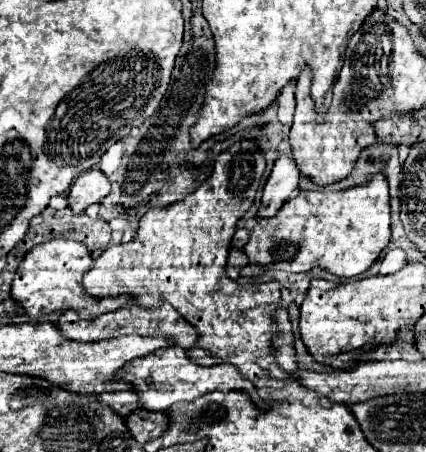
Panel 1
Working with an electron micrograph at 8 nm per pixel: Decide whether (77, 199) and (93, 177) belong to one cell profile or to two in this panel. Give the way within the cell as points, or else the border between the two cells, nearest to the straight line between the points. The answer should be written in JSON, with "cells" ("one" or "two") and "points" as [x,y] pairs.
{"cells":"one","points":[[85,191]]}

